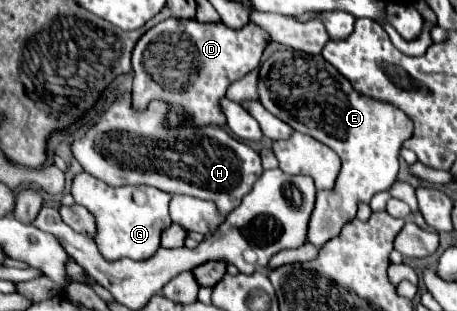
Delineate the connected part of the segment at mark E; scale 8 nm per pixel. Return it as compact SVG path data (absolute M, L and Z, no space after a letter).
M279 47L261 61L257 93L269 113L289 123L295 131L325 143L341 157L343 167L335 189L317 191L315 211L309 221L309 243L321 247L355 217L357 203L369 203L375 193L387 191L395 183L399 151L403 141L413 135L413 121L401 109L355 91L323 55L289 47Z

